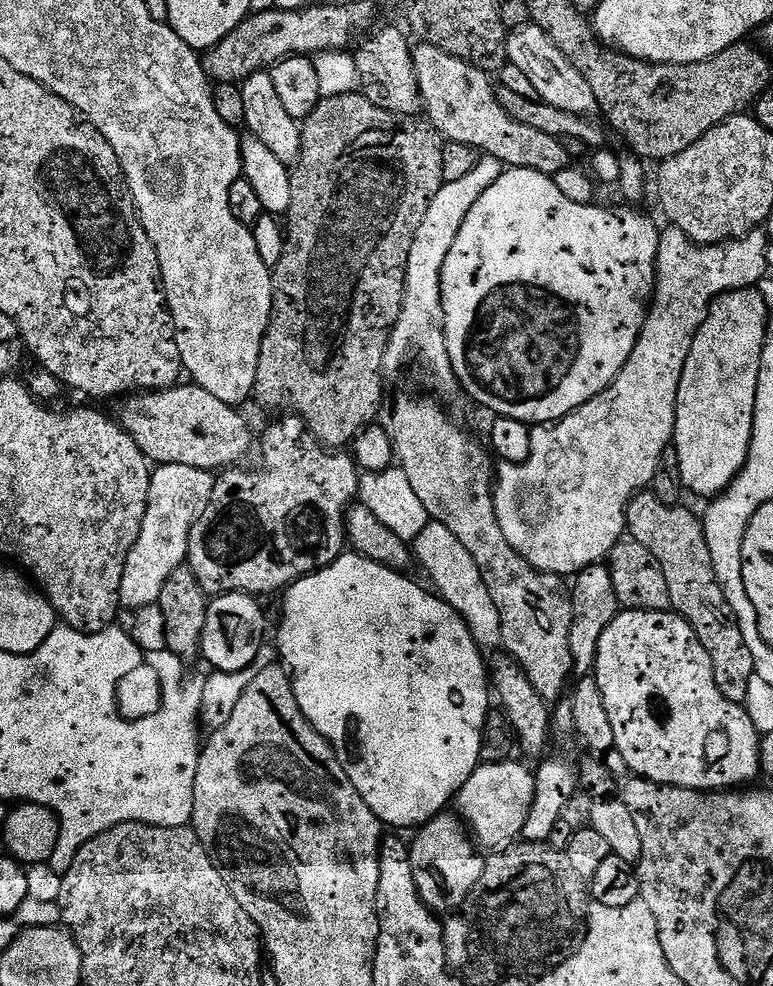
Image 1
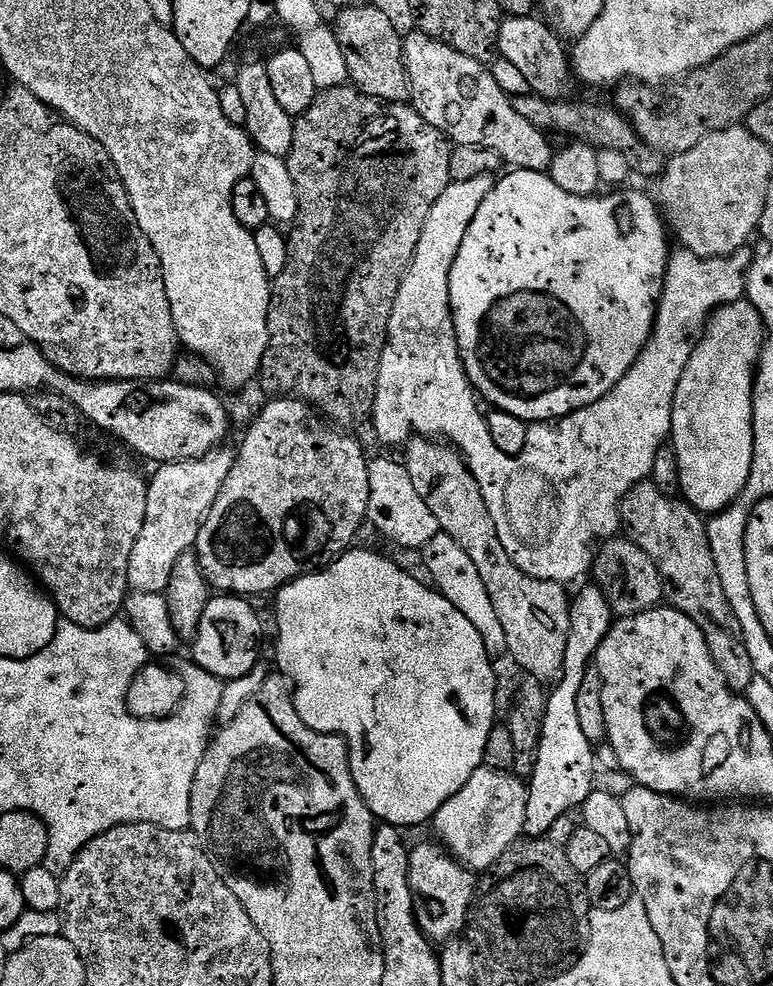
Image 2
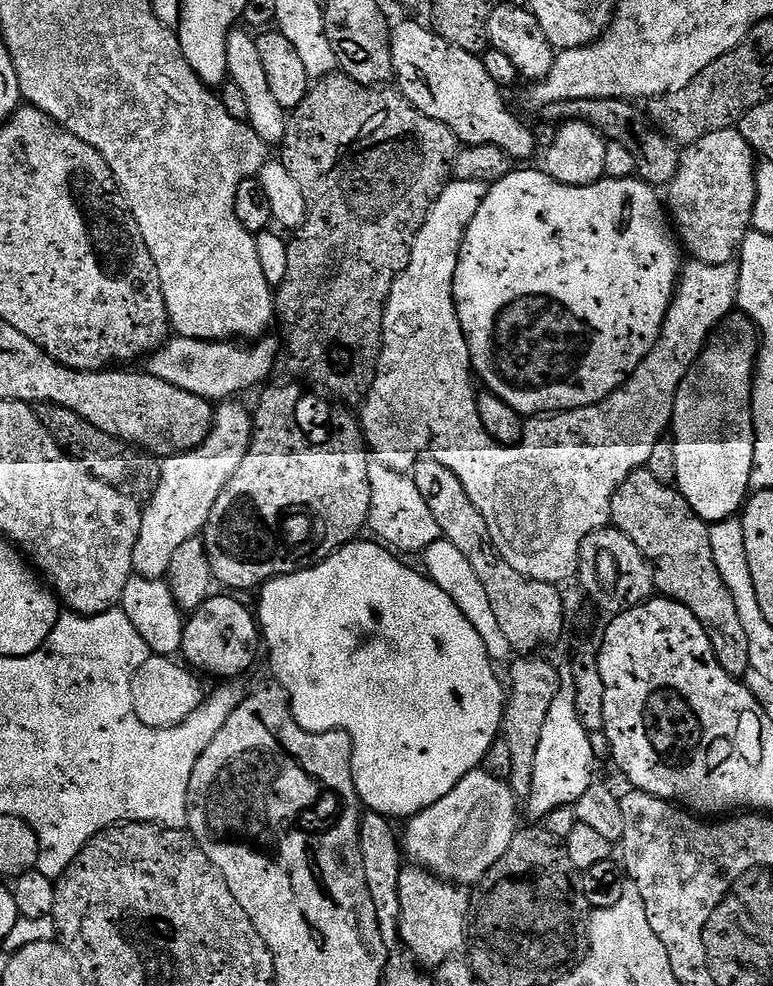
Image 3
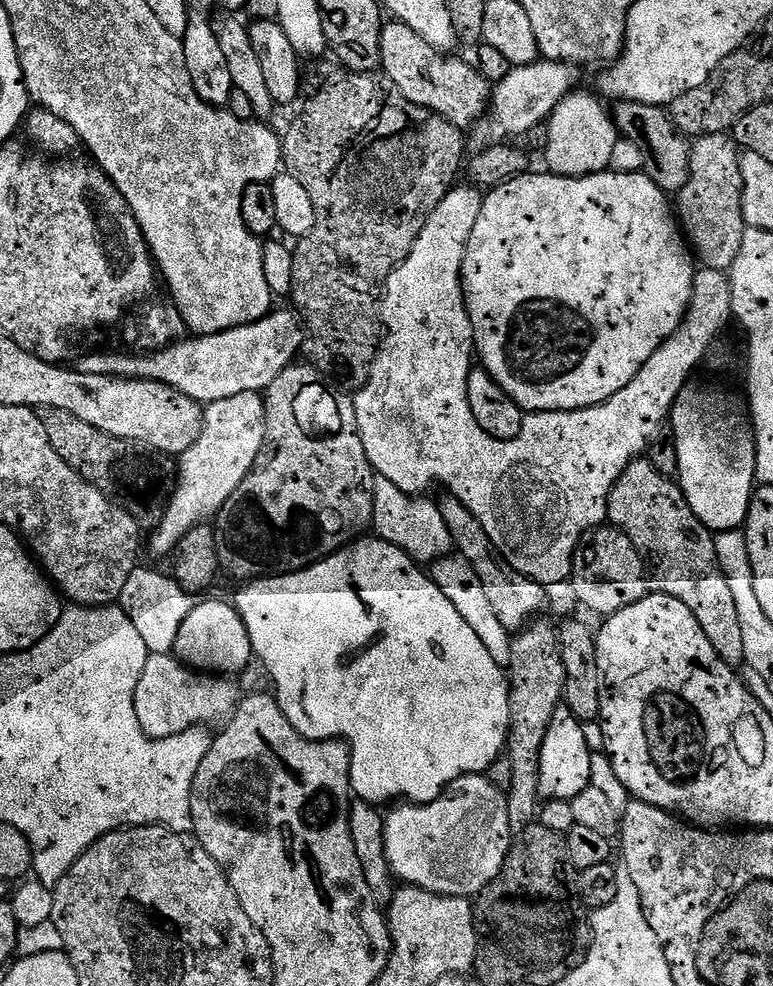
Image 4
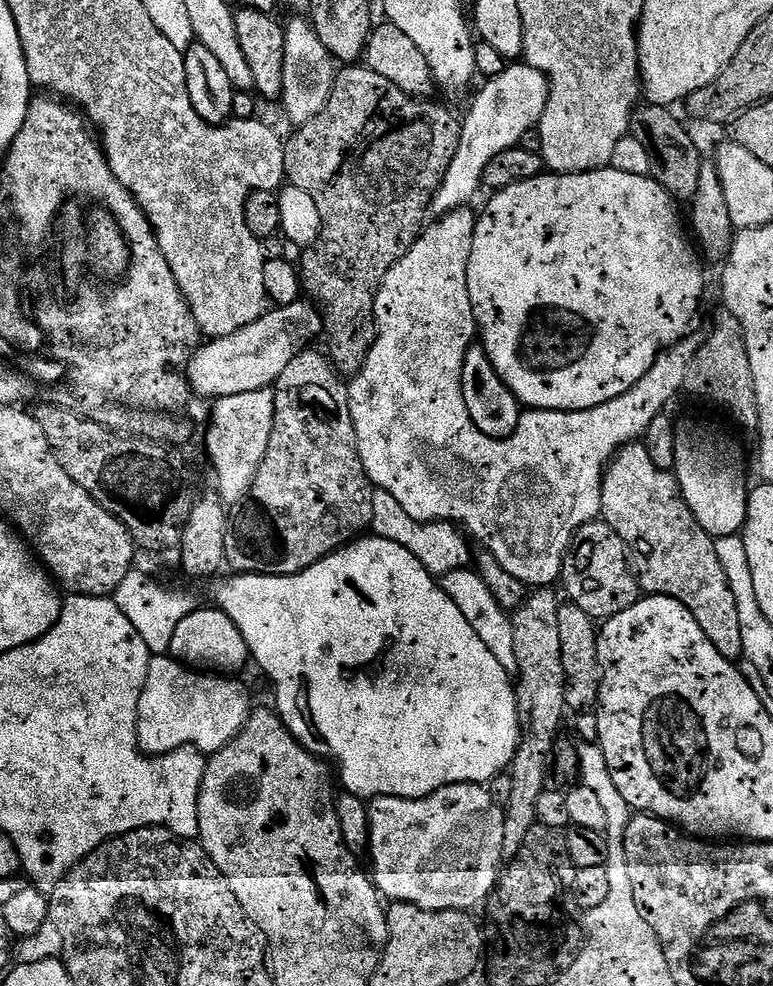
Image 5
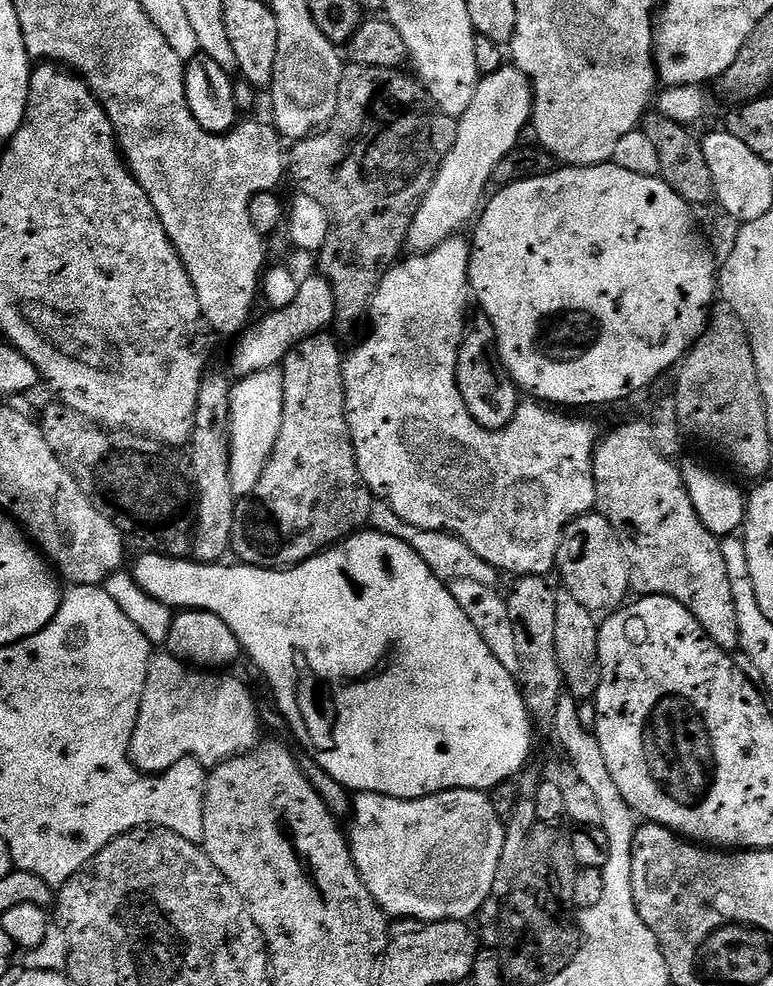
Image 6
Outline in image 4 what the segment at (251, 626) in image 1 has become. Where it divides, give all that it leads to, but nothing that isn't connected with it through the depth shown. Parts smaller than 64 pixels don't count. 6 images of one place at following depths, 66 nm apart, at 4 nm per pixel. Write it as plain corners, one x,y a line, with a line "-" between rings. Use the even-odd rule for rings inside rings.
201,599
199,604
186,615
186,620
179,627
177,641
172,652
177,660
193,670
204,674
219,674
224,678
235,677
235,672
244,672
248,663
253,663
252,643
242,622
240,613
231,603
224,600

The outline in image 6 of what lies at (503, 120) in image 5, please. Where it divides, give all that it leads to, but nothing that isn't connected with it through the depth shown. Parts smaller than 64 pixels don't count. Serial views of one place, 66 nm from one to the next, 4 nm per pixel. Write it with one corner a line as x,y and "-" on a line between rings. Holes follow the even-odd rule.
505,66
481,79
474,102
458,117
454,146
446,154
426,198
418,206
418,214
412,219
407,247
413,253
423,254
446,242
481,211
484,191
492,184
494,166
517,148
519,131
531,119
532,86
528,77
515,67

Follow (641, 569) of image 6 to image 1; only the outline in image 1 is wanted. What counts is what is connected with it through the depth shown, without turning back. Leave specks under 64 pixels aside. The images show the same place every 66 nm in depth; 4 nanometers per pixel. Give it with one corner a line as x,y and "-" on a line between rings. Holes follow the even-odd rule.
650,490
638,492
628,503
627,535
638,541
662,566
666,574
666,586
670,589
671,611
681,616
710,654
714,666
714,678
718,690
730,698
730,702
744,704
750,680
756,674
756,663
742,638
742,630
736,624
736,618
726,602
722,586
714,574
714,562
710,562
710,546
706,546
706,534
701,517
680,504
662,502

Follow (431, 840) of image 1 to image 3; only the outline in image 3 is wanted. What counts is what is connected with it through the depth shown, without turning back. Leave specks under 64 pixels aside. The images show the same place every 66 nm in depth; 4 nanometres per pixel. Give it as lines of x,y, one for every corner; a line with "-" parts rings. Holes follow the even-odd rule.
408,866
398,878
398,906
400,939
421,969
441,968
448,960
457,959
463,953
460,952
463,948
465,951
470,896
463,887
441,880
439,876
433,876
423,868

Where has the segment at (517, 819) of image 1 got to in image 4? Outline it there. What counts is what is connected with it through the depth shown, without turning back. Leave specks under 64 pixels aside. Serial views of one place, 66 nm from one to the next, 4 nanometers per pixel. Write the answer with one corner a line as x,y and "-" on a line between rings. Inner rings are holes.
484,774
458,778
449,788
445,788
437,800
429,804
404,802
392,810
384,818
384,841
386,862
390,862
393,877
401,885
421,888
439,896
479,896
480,891
502,870
514,843
508,797
492,786

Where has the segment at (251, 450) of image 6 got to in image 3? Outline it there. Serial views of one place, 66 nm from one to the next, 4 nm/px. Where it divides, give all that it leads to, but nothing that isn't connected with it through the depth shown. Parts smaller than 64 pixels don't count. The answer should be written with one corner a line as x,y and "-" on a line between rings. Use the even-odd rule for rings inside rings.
224,402
215,409
210,434
197,448
177,456
169,456
161,463
164,465
160,468
160,481
152,492
152,501
143,509
142,530
138,538
138,546
134,546
132,571
137,577
154,580
164,580
167,577
174,553
186,542
190,542
190,538
203,533
210,518
210,510
214,510
214,502
218,502
222,490
226,490
230,478
234,478
238,466
242,466
242,458
246,458
248,446
252,443
254,416
242,405
234,403
238,402

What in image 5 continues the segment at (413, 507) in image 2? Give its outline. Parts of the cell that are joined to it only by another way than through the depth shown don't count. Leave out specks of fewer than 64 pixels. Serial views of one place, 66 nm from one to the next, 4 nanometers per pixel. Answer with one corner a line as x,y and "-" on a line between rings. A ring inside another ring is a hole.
379,490
373,491
372,497
374,498
374,514
372,515
371,531
375,535
381,536
383,540
398,542
398,546
406,546
406,550
410,550
410,554
414,554
414,558
418,558
418,562
422,562
422,566
426,566
429,574
439,578
450,574
450,570
458,570
469,563
469,541
465,539
457,525
447,520
410,518
410,514
406,514
406,510
402,510
402,505
391,494

